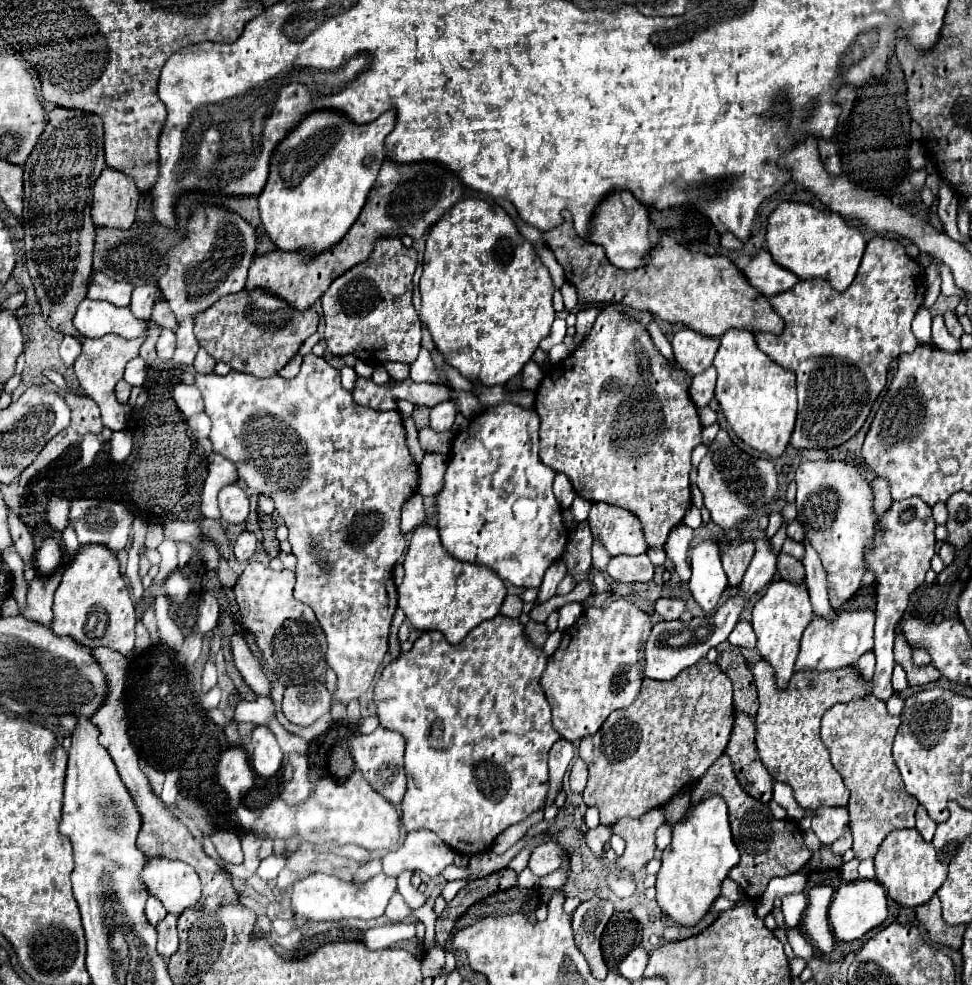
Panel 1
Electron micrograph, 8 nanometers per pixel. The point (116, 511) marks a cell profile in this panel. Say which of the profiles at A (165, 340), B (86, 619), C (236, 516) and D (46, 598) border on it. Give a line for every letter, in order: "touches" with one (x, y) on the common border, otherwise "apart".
A: apart
B: touches (101, 545)
C: apart
D: apart

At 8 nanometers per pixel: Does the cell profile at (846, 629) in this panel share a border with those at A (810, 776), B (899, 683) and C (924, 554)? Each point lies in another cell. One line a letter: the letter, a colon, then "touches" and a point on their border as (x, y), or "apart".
A: touches (823, 671)
B: apart
C: touches (873, 630)

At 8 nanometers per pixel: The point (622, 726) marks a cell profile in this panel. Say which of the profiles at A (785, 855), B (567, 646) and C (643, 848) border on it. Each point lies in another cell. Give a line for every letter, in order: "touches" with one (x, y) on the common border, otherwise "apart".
A: touches (706, 769)
B: touches (617, 710)
C: touches (634, 817)

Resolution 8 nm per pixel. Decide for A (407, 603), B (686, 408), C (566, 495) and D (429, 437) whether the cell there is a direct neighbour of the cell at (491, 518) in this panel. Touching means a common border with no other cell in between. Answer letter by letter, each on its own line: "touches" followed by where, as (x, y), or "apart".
A: touches (464, 561)
B: touches (539, 443)
C: touches (554, 493)
D: touches (451, 444)

